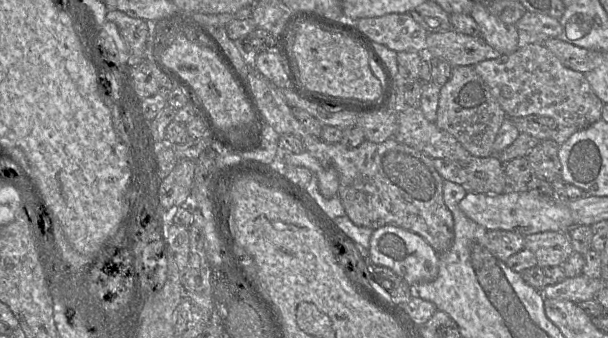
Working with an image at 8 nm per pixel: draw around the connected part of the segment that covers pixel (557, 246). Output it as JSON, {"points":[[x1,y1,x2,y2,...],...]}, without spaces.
{"points":[[546,231,527,235,524,248,533,252,537,266,542,269,562,265,574,253,567,232]]}

